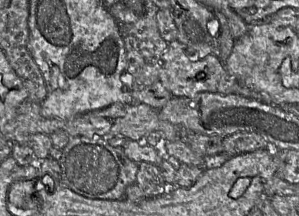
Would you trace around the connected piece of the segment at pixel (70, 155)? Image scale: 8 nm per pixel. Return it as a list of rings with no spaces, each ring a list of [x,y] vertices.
[[[73,137],[61,151],[58,160],[61,182],[79,195],[92,199],[122,199],[127,187],[136,183],[139,163],[130,160],[121,147],[114,147],[103,138]]]

